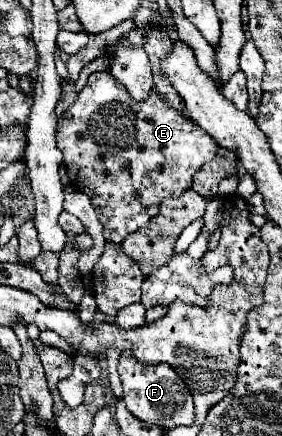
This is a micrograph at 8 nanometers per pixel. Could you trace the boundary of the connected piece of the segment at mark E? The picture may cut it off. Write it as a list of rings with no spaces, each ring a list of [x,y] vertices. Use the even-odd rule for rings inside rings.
[[[95,72],[89,76],[81,96],[77,96],[77,100],[63,112],[57,128],[57,148],[63,152],[63,164],[69,172],[71,184],[91,198],[91,204],[103,224],[105,240],[121,244],[127,234],[137,232],[153,216],[157,216],[165,198],[177,198],[189,190],[195,172],[213,160],[219,146],[203,128],[193,124],[193,120],[183,118],[161,96],[157,96],[157,92],[151,90],[147,100],[137,102],[109,72]],[[119,134],[127,134],[125,142],[129,142],[131,134],[131,148],[121,148],[123,142],[119,140]]]

